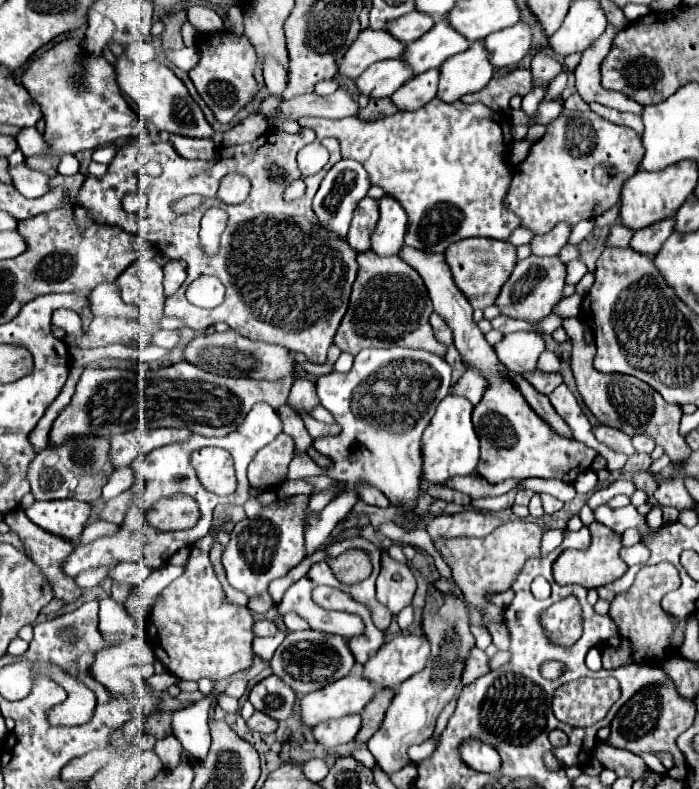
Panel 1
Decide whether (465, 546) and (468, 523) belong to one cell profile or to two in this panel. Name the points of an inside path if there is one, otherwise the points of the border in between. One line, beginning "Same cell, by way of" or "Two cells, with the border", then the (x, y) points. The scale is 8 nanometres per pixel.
Two cells, with the border (434, 542), (444, 538), (483, 538), (492, 533), (502, 523)

